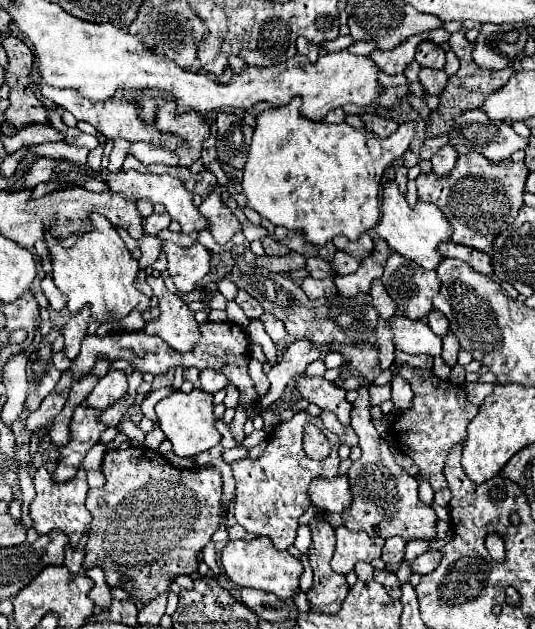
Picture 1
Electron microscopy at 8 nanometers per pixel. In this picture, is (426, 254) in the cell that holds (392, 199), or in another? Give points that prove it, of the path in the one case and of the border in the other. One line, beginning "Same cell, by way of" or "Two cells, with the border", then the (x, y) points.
Same cell, by way of (405, 227)

